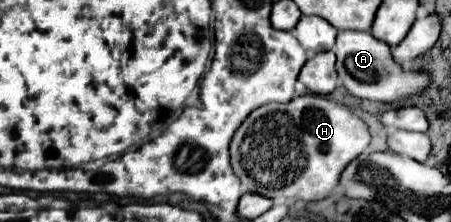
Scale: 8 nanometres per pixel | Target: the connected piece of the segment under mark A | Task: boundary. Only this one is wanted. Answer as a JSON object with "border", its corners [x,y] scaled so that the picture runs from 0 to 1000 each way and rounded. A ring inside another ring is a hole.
{"border":[[[758,135],[745,162],[745,324],[758,360],[758,387],[789,441],[829,450],[829,459],[887,459],[909,450],[918,432],[940,423],[953,378],[958,342],[945,315],[896,315],[865,243],[865,207],[856,189],[834,180],[820,144],[794,135]]]}

